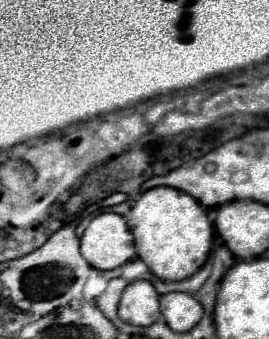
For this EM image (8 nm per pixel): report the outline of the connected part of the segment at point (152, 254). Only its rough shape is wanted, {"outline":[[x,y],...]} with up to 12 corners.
{"outline":[[173,187],[143,191],[127,215],[139,259],[181,281],[205,261],[209,217]]}

